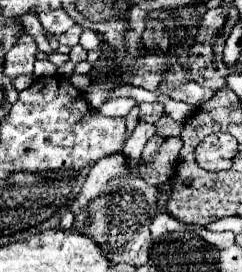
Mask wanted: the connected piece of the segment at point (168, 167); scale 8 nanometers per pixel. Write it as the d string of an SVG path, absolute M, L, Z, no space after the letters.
M180 137L166 139L166 143L158 149L154 161L140 163L140 177L150 185L166 183L174 171L174 163L178 161L180 149L182 149Z

